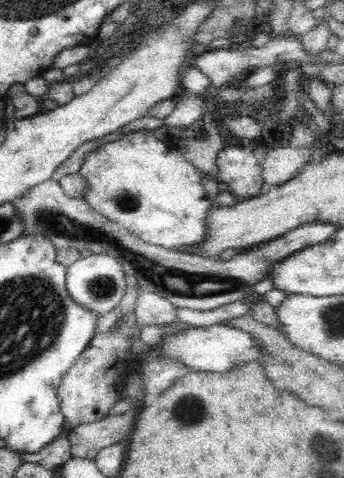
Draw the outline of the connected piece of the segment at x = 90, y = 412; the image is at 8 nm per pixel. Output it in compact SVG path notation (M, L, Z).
M130 311L121 322L121 327L116 329L113 325L110 330L96 333L85 352L66 371L58 388L58 401L60 411L64 414L64 423L75 427L90 424L108 417L110 410L120 398L121 388L129 375L136 373L141 367L145 356L138 356L132 351L134 340L140 340L140 329L136 321L135 311Z

